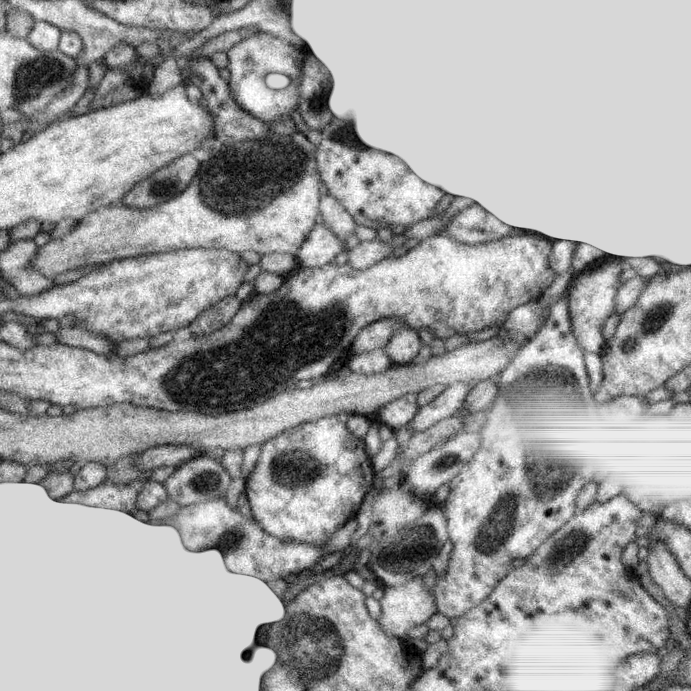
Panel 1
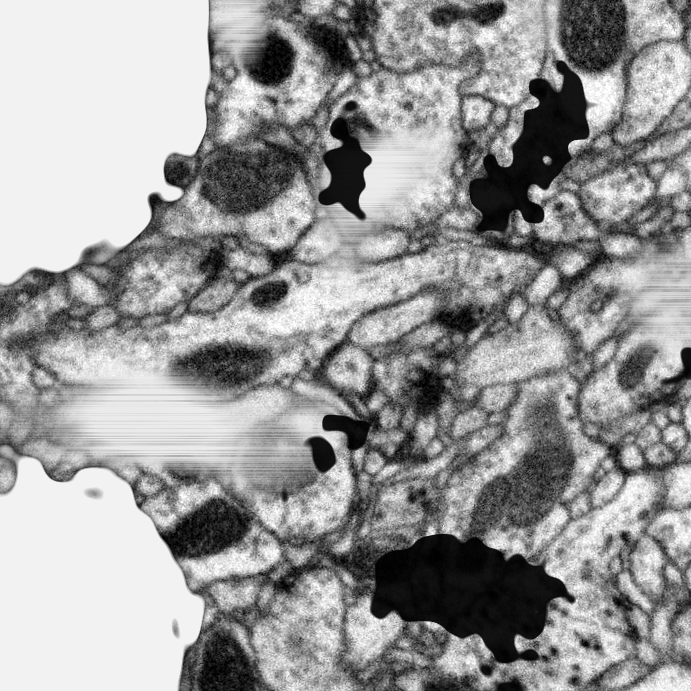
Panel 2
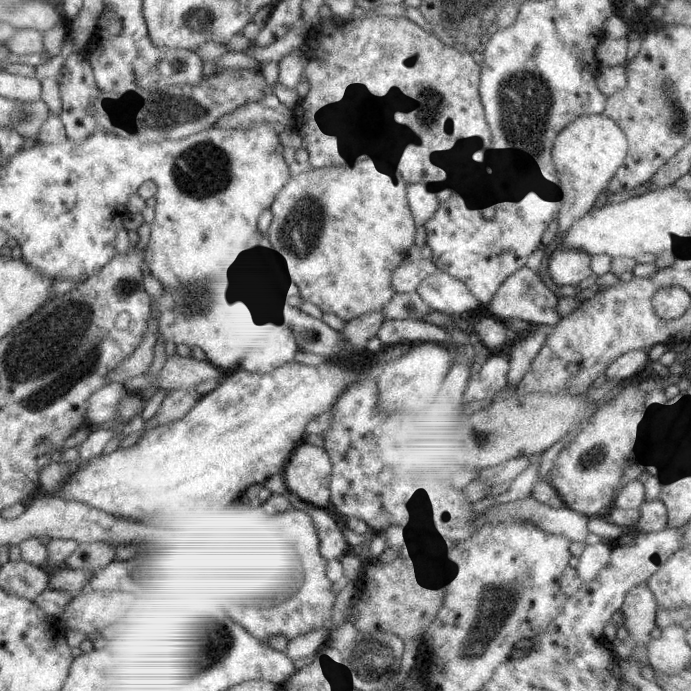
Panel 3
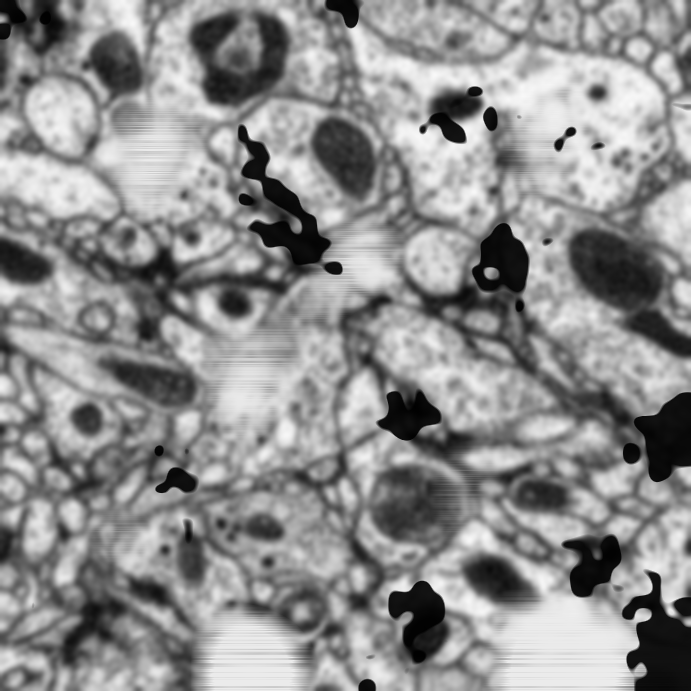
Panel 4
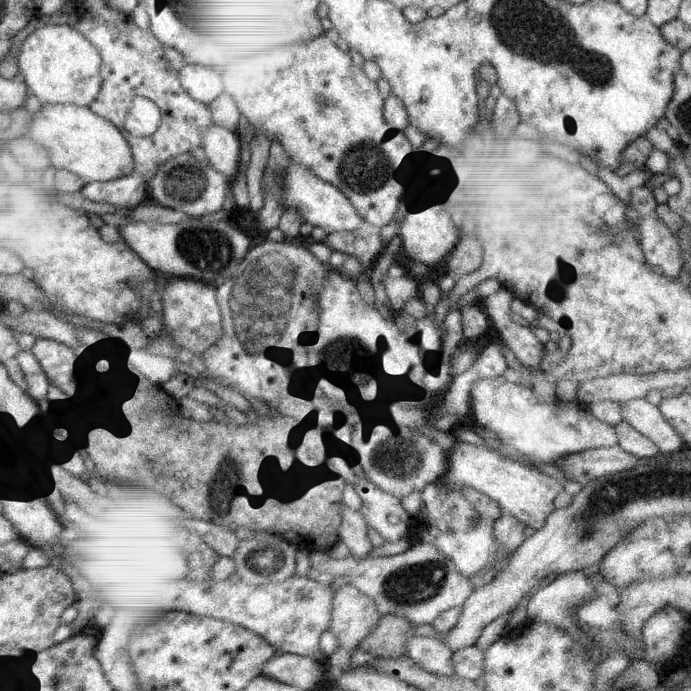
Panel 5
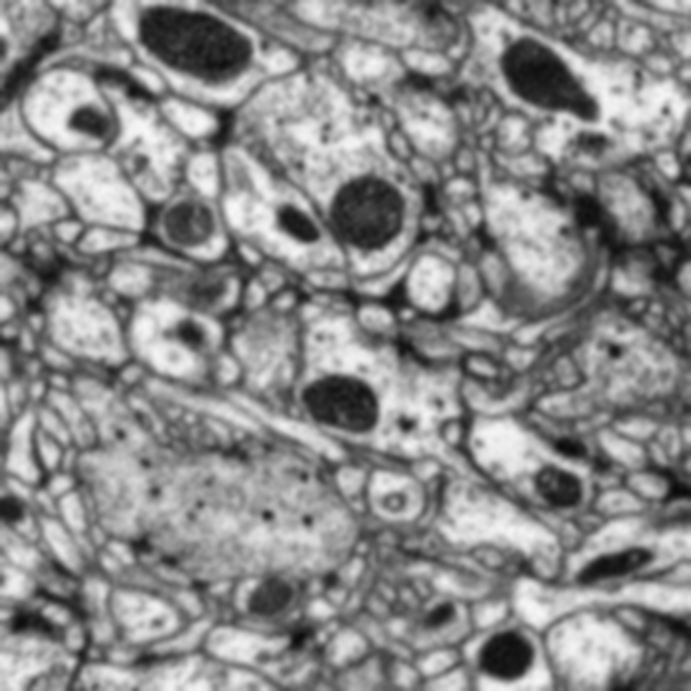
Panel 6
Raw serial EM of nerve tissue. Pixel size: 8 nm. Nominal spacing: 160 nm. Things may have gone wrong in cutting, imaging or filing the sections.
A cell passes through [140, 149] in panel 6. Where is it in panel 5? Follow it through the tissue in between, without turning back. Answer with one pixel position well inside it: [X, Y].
[133, 65]

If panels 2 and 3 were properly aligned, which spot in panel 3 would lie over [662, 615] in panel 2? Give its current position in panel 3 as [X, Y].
[654, 681]

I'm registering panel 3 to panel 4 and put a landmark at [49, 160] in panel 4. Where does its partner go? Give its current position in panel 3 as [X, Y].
[603, 203]

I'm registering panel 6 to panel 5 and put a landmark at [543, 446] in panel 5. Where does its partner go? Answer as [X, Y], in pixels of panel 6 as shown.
[550, 489]

